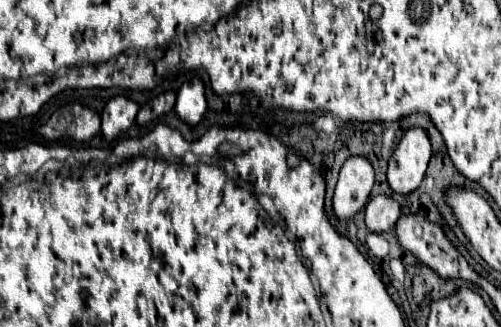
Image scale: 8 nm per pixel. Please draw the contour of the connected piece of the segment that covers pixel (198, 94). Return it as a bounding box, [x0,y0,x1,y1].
[174,79,206,127]

